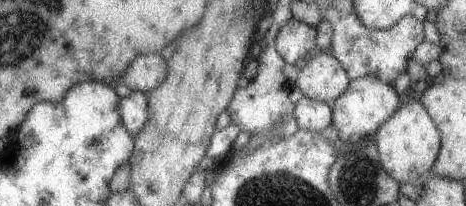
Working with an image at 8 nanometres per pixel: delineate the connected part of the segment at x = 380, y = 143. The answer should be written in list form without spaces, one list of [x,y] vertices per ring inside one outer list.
[[[421,102],[399,105],[395,113],[375,132],[373,140],[382,168],[400,184],[427,174],[440,152],[440,133]]]

